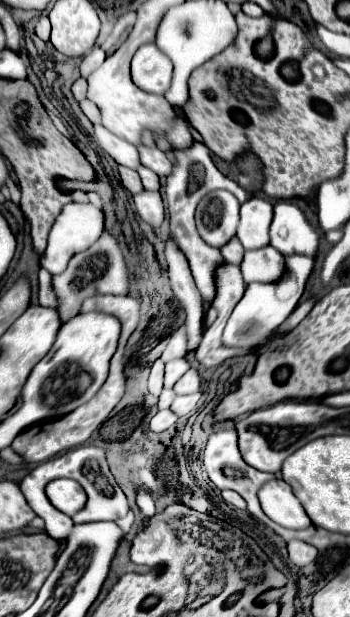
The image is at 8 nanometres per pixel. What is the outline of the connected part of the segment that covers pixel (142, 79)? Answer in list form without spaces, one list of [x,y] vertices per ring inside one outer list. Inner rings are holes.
[[[143,45],[137,49],[131,61],[131,77],[137,87],[143,91],[163,95],[171,85],[173,65],[165,53],[157,49],[157,45]]]

